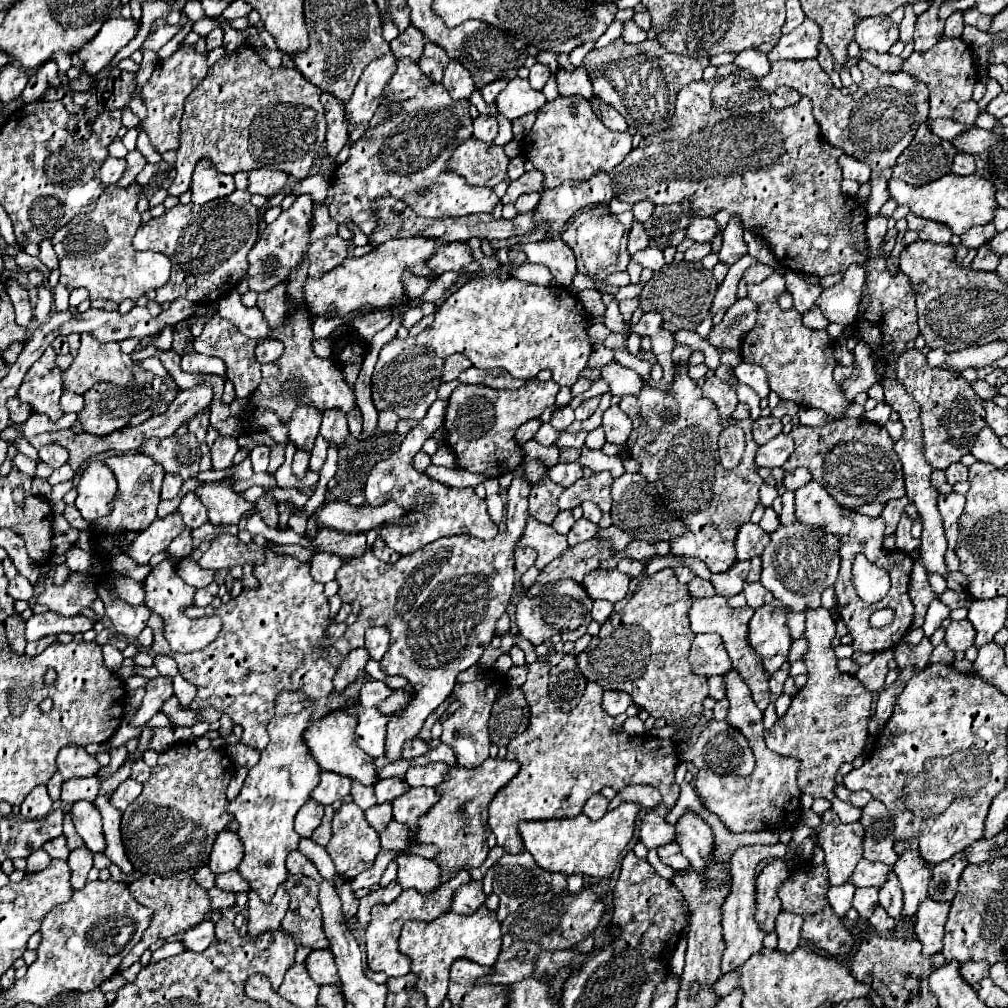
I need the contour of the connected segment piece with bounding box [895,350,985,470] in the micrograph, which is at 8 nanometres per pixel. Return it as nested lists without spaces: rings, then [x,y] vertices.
[[[907,350],[905,354],[901,354],[895,370],[897,380],[921,406],[925,460],[939,470],[945,470],[951,464],[959,462],[961,456],[969,454],[977,434],[985,426],[985,410],[981,406],[979,396],[973,392],[969,382],[963,380],[957,372],[929,366],[925,354],[919,350]]]

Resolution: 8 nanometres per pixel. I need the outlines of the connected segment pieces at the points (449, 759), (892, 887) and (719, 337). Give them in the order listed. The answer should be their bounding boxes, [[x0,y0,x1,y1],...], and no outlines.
[[427,744,457,766],[879,874,907,922],[707,298,757,350]]

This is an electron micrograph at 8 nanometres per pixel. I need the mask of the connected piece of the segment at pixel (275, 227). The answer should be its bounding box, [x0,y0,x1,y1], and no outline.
[247,194,313,292]

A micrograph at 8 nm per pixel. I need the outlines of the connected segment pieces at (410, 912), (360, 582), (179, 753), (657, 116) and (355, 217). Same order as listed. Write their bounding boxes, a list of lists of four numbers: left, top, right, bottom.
[[365,870,471,976],[337,466,531,762],[121,744,233,878],[581,38,709,138],[325,60,499,236]]

